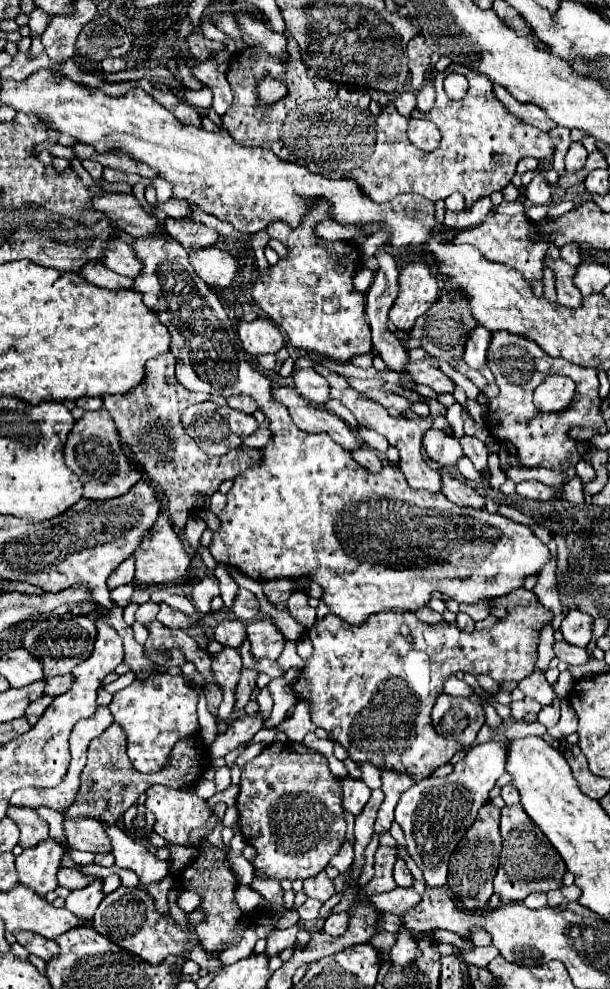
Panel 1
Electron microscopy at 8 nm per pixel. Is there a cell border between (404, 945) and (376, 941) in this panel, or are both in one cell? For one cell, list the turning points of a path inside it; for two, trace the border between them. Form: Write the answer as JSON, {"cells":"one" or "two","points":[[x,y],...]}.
{"cells":"two","points":[[387,955],[389,954],[389,952],[391,952],[391,948],[393,948],[395,940],[397,940],[397,936],[395,936],[396,933]]}

